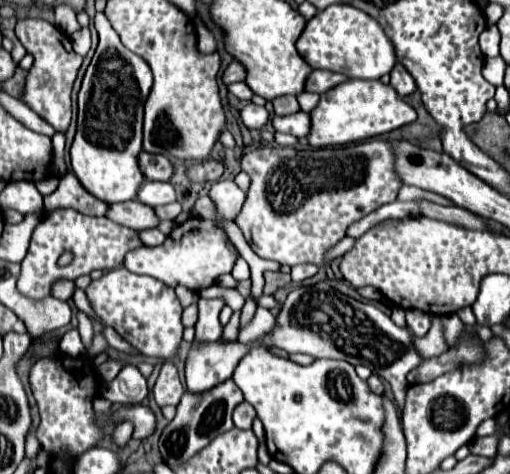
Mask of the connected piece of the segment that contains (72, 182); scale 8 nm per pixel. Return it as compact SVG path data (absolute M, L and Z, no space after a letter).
M71 171L61 177L61 183L55 189L55 193L45 197L45 211L59 209L59 207L71 207L71 209L77 209L79 213L99 215L99 217L107 215L107 209L109 209L105 201L99 201L97 197L87 193L87 189L81 187L79 179Z

